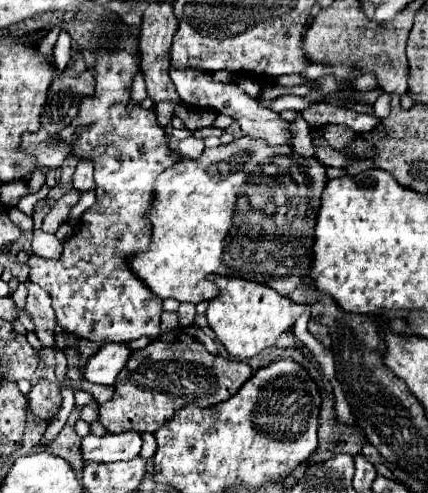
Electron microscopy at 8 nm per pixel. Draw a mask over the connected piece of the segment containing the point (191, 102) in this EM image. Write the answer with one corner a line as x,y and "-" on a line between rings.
170,65
170,79
176,85
176,91
182,99
184,105
194,107
194,109
212,109
216,113
224,113
224,115
232,115
238,123
244,135
252,137
252,139
262,139
264,143
278,147
278,145
290,145
290,123
284,121
278,113
262,107
256,99
252,99
248,93
244,93
234,81
228,83
216,83
212,79
212,75
208,71
202,69
178,69
174,65

